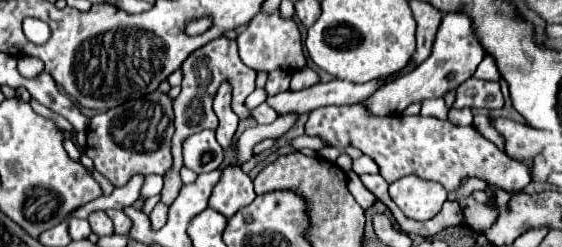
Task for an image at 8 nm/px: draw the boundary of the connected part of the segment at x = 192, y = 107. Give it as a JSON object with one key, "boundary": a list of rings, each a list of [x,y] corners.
{"boundary":[[[217,38],[217,40],[211,40],[209,44],[205,44],[203,48],[195,50],[187,62],[183,62],[181,66],[185,78],[183,78],[183,84],[181,84],[181,94],[175,98],[175,136],[173,136],[173,168],[167,172],[165,176],[165,186],[163,186],[163,192],[161,192],[161,202],[169,208],[183,182],[181,182],[181,176],[179,176],[179,170],[183,168],[183,156],[181,156],[181,146],[183,142],[191,136],[191,134],[197,134],[205,128],[209,130],[215,130],[217,128],[217,116],[213,112],[213,98],[215,98],[215,92],[219,88],[219,84],[223,80],[231,80],[233,84],[233,108],[235,108],[235,114],[239,118],[247,118],[249,116],[249,110],[243,106],[243,100],[255,90],[255,72],[251,72],[251,68],[247,68],[241,60],[239,60],[239,54],[237,54],[237,48],[235,48],[235,40],[227,40],[227,38]]]}

